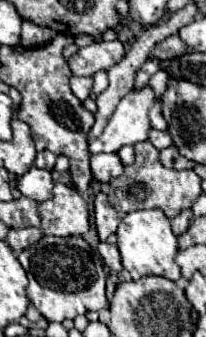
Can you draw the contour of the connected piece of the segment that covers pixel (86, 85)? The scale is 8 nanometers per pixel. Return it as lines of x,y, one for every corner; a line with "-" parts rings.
73,76
73,78
71,78
71,90
73,90
73,94
75,94
79,100
89,98
91,88
93,88
93,78
91,78
91,76
87,76
87,78

